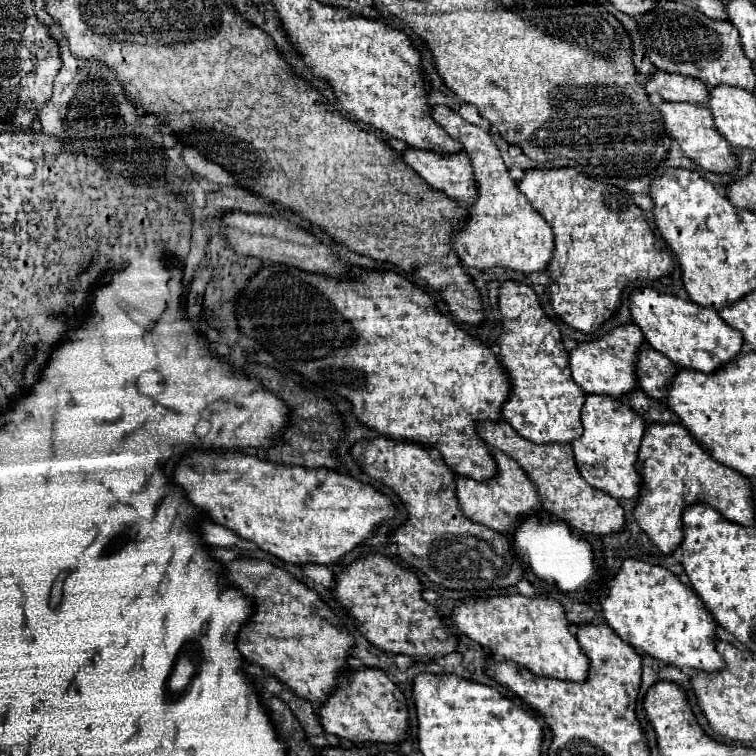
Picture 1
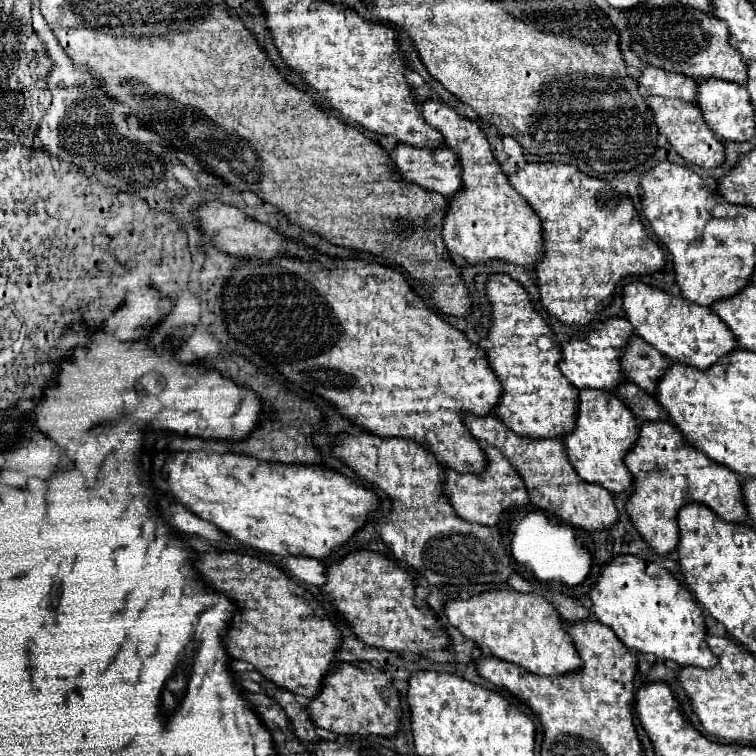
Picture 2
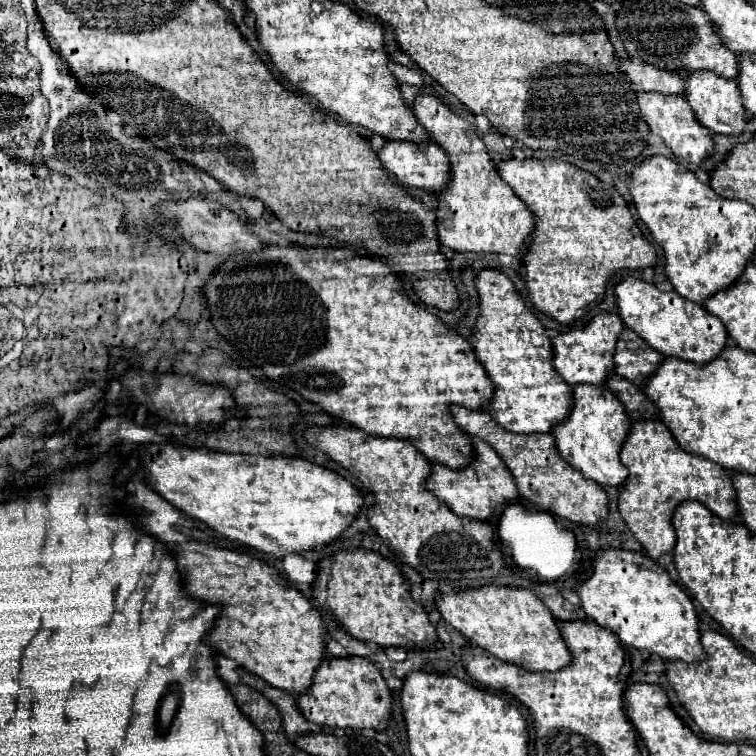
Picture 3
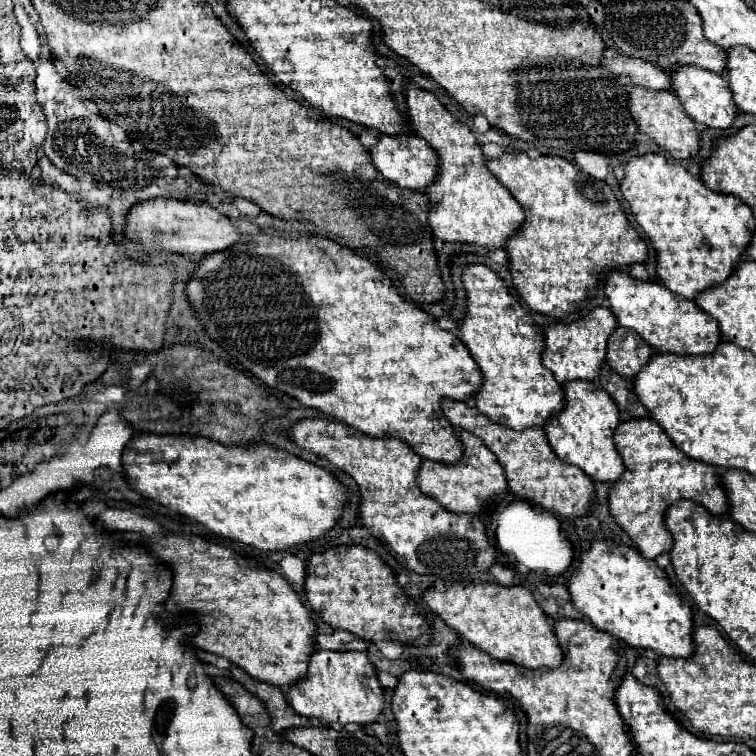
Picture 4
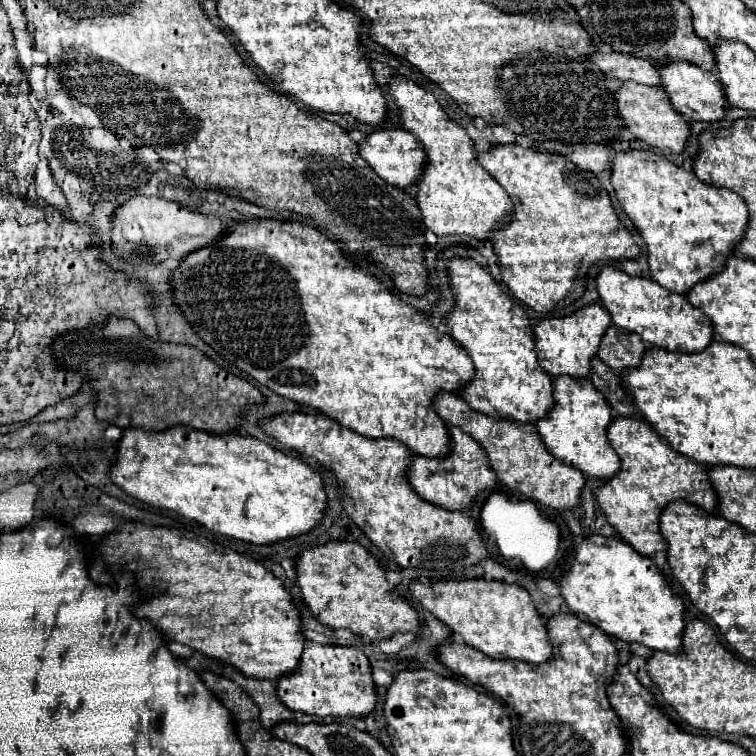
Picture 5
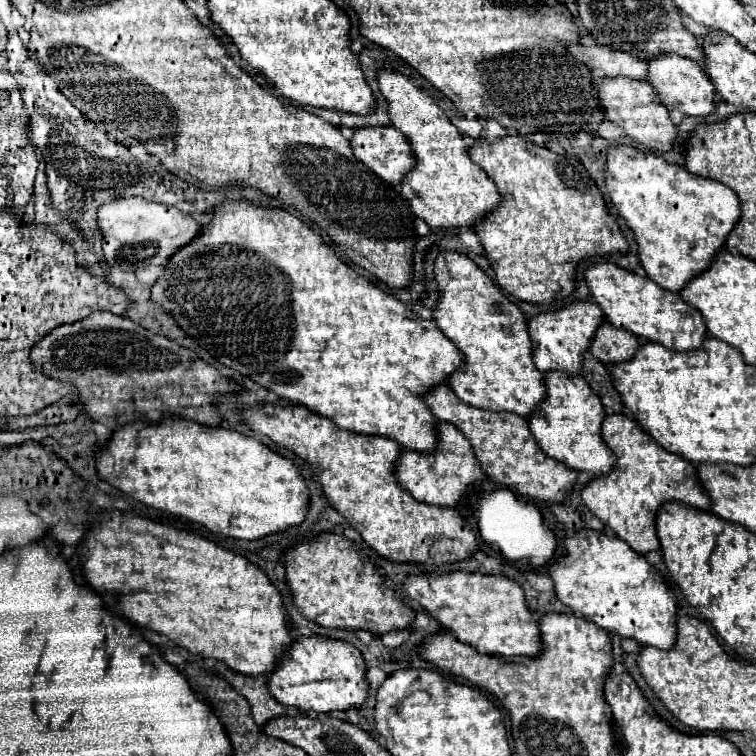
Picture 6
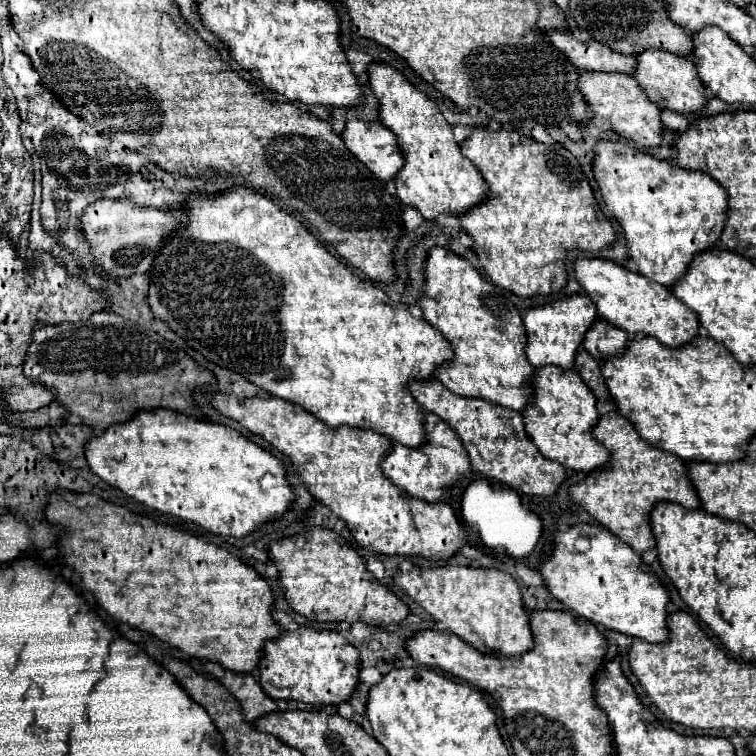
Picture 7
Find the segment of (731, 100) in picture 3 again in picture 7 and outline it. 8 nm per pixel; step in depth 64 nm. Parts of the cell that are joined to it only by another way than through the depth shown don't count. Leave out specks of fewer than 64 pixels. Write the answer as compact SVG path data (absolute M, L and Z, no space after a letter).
M658 48L642 50L634 58L638 66L634 68L632 76L658 108L662 110L668 108L674 112L698 112L706 104L706 90L696 74L694 64L688 58L682 58L682 56L676 56Z

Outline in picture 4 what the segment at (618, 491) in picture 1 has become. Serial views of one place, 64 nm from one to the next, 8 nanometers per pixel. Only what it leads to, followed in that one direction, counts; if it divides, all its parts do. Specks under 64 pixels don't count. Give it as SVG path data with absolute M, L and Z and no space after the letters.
M590 380L564 382L564 408L544 424L544 434L556 456L572 466L582 468L594 482L616 482L624 472L620 454L616 452L612 434L620 424L620 414L606 390Z

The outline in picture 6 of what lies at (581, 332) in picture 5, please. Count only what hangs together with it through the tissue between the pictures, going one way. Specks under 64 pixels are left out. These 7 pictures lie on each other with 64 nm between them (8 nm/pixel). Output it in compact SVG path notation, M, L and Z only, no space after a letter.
M578 300L562 310L542 312L528 320L528 332L532 338L532 360L540 372L560 370L568 374L580 372L580 362L584 350L590 346L590 338L596 328L604 322L604 314L596 302Z

